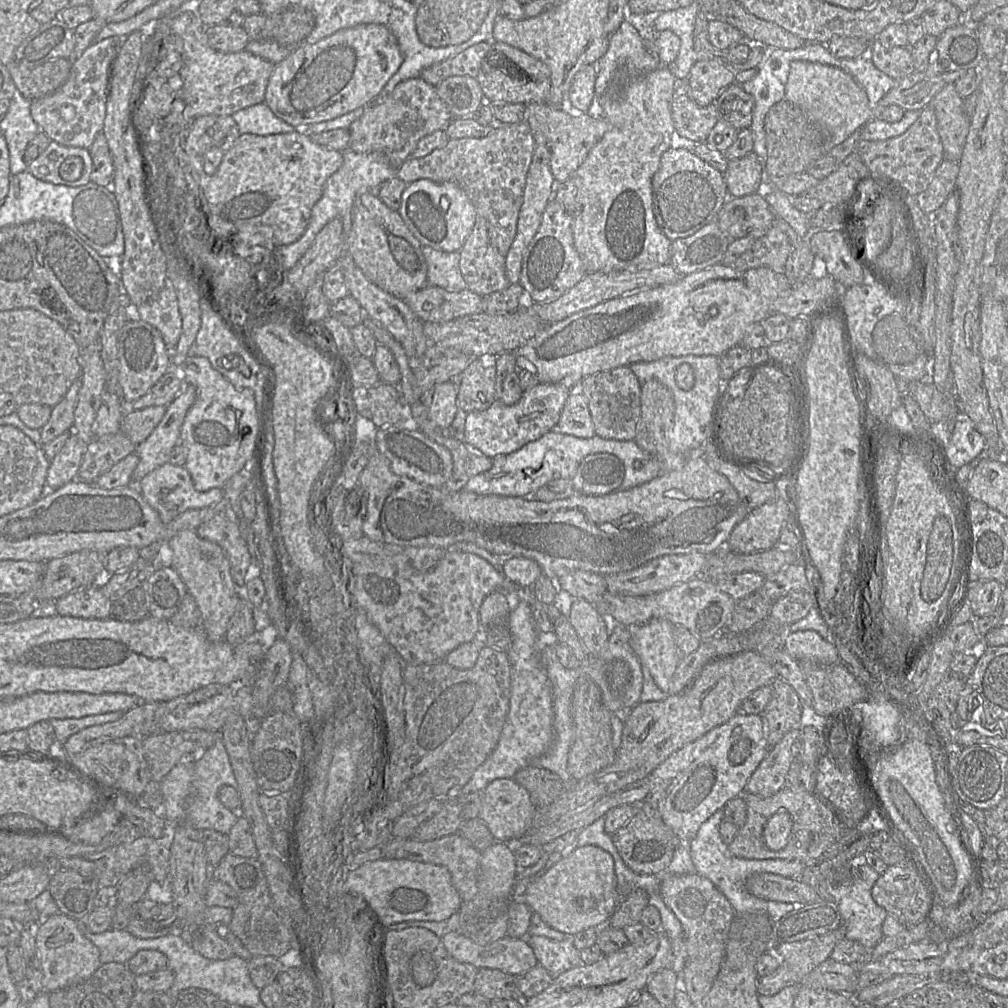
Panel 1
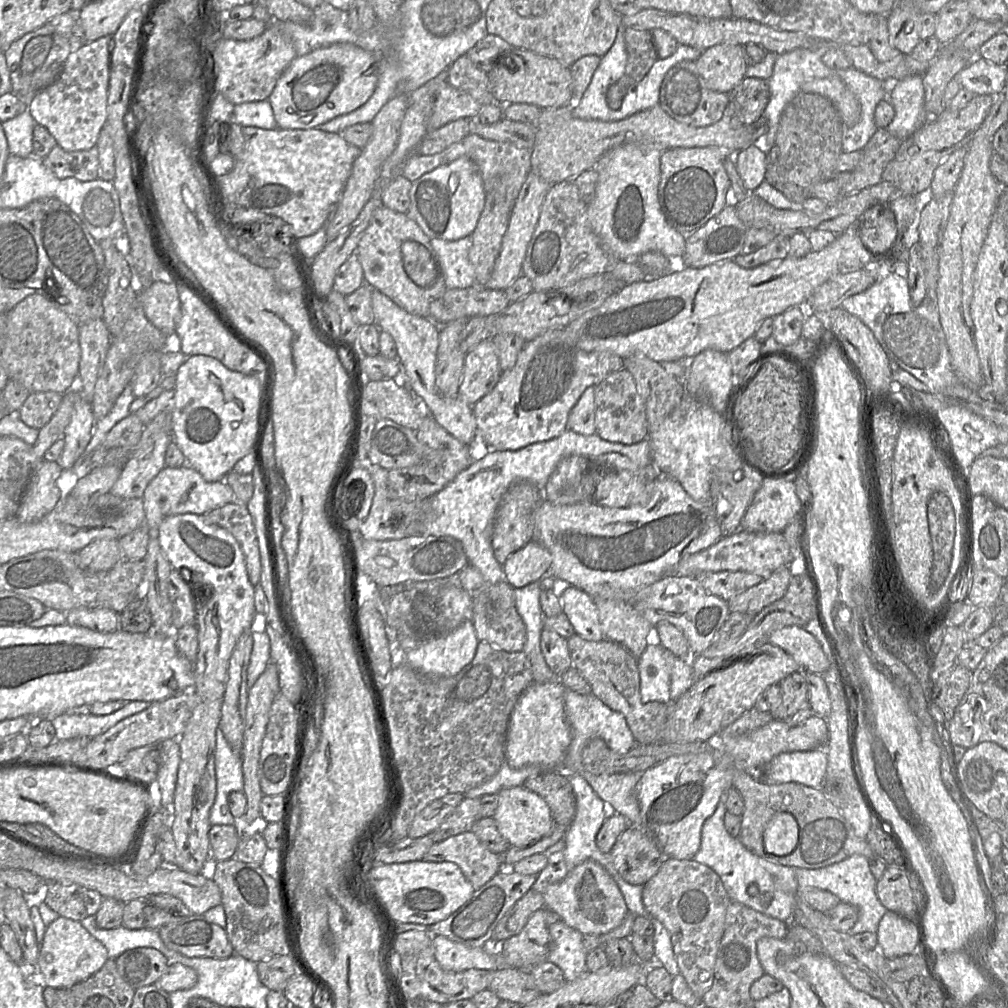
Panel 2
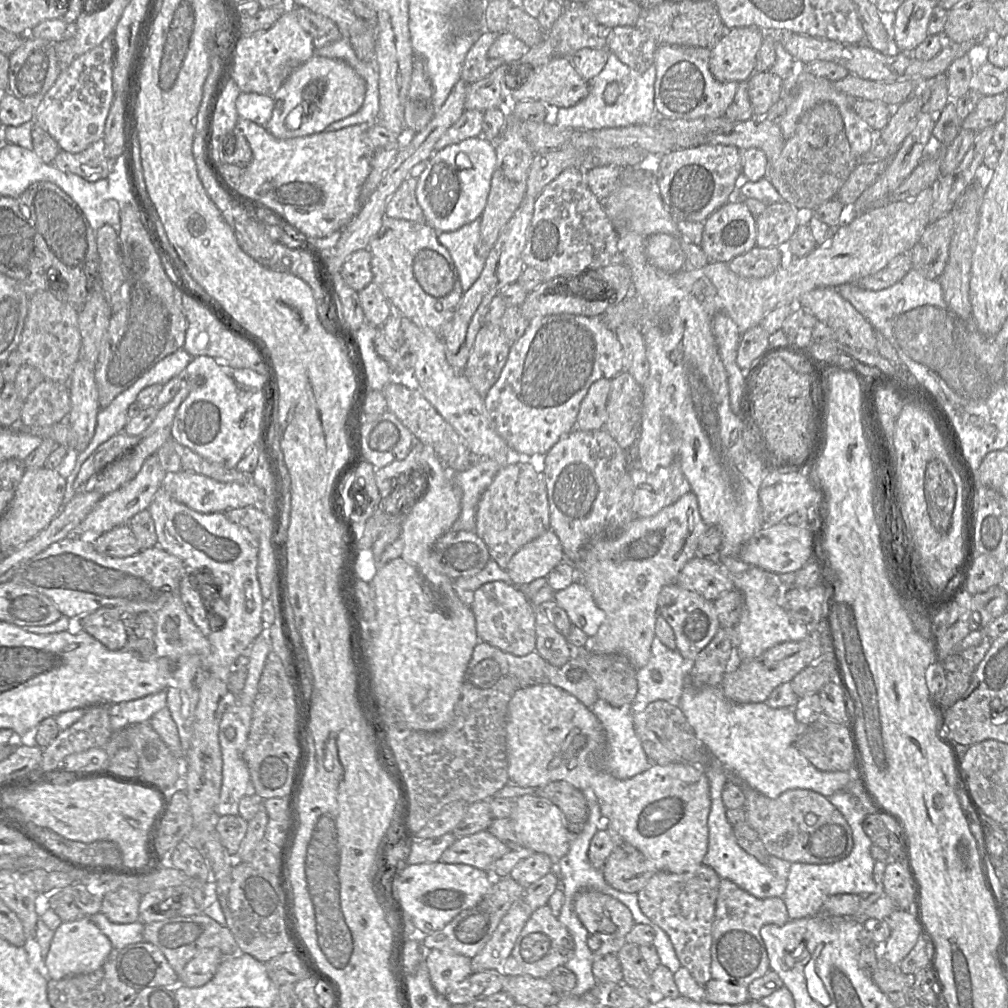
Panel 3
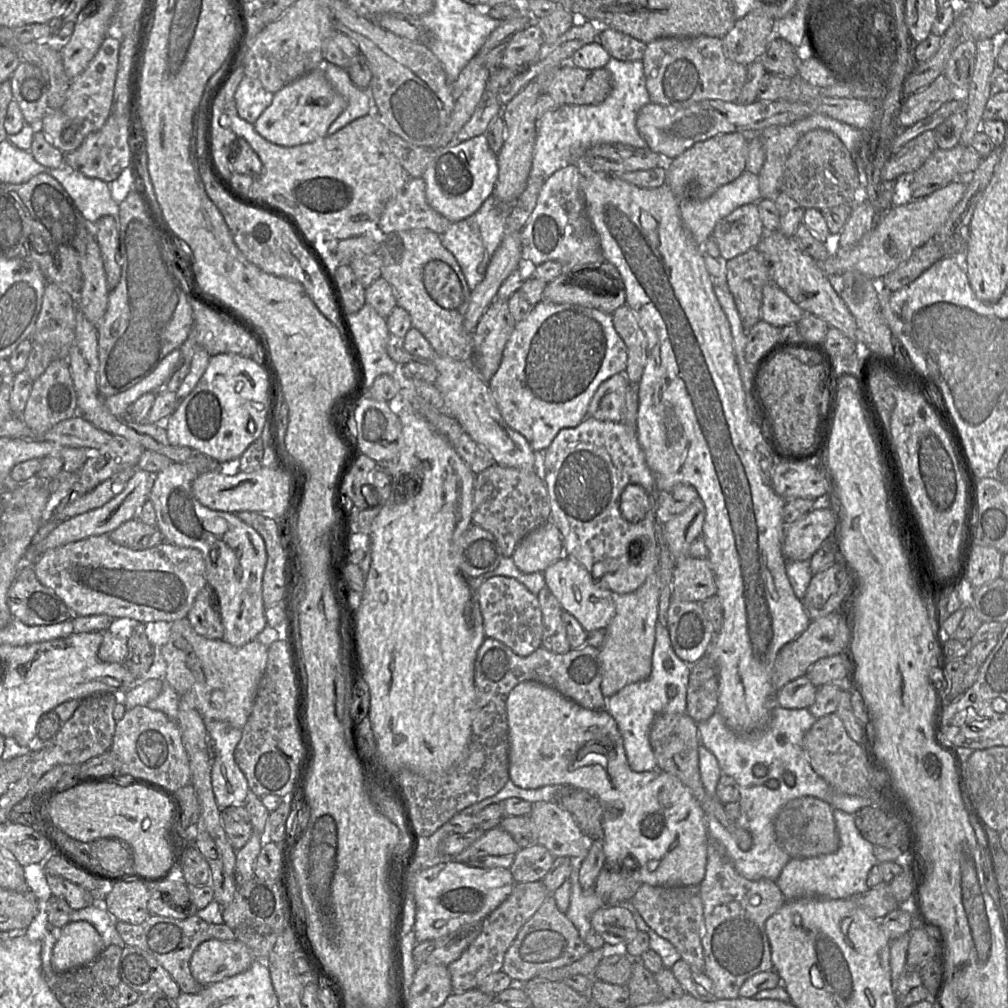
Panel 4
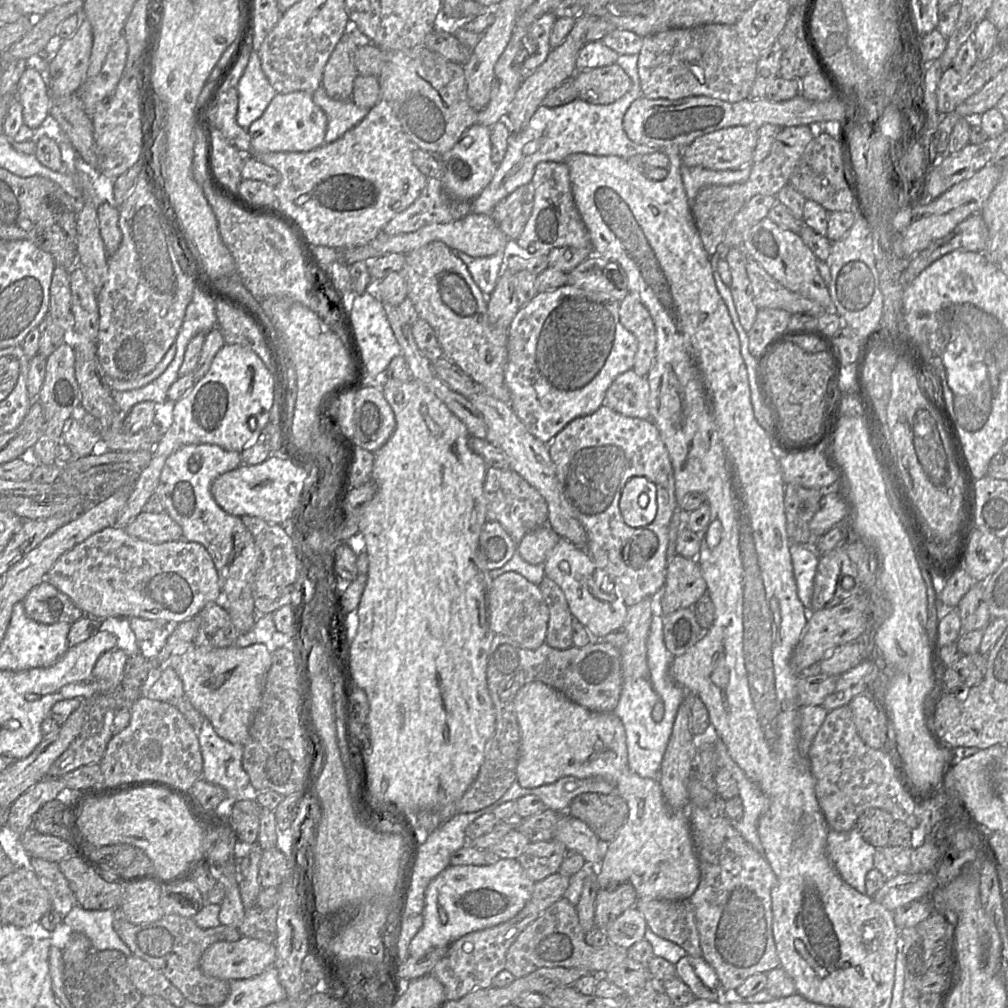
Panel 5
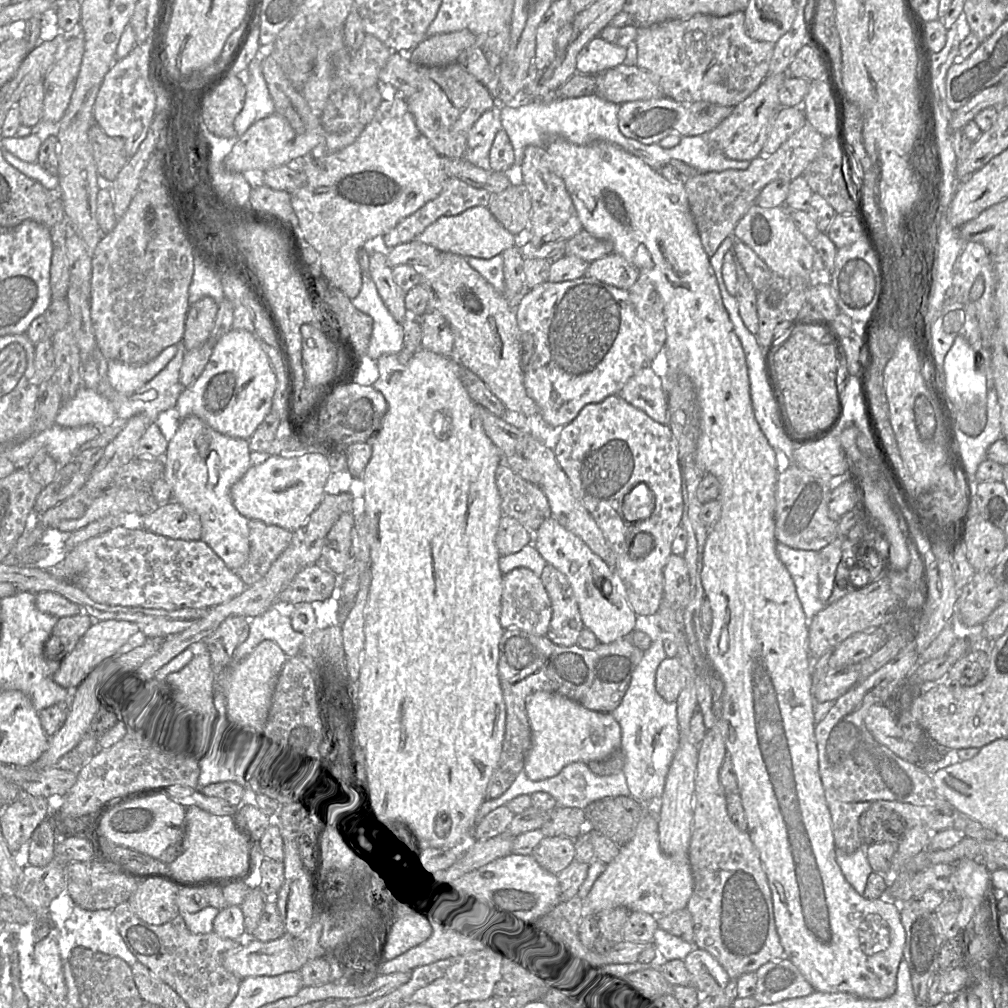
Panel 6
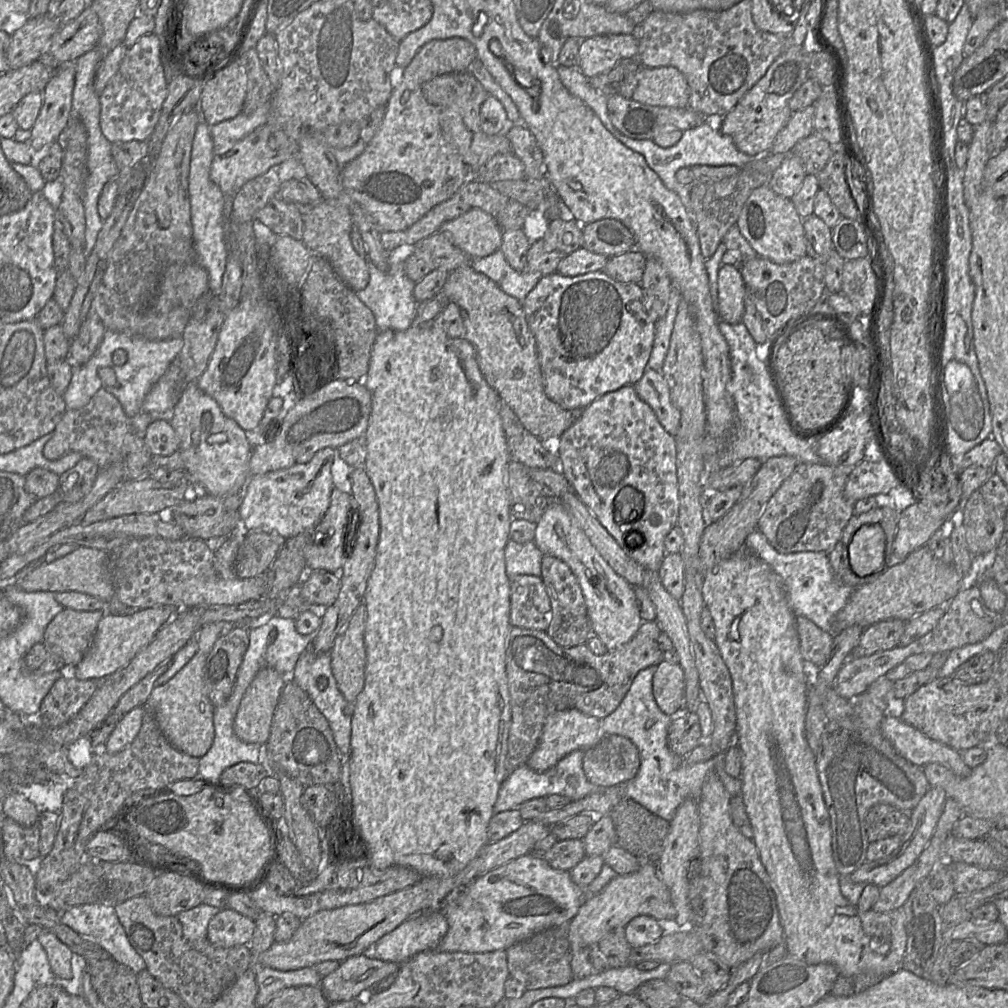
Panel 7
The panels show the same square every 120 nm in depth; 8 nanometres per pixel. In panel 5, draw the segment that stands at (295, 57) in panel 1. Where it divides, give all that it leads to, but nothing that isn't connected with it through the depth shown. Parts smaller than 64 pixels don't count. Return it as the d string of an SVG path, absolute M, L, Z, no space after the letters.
M304 91L277 93L260 118L247 129L252 155L268 152L307 152L325 144L325 112L314 103L313 95Z

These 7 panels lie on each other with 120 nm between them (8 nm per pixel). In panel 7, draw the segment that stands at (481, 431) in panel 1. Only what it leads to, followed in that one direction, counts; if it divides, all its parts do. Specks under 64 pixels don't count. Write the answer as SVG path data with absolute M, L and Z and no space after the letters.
M603 270L582 274L579 276L564 276L559 272L543 276L534 288L522 301L522 307L526 316L528 327L534 336L540 369L543 378L545 394L561 407L569 410L583 410L598 397L615 391L625 385L634 385L638 382L649 360L656 328L656 321L651 319L648 311L647 299L640 283L622 283L606 274Z

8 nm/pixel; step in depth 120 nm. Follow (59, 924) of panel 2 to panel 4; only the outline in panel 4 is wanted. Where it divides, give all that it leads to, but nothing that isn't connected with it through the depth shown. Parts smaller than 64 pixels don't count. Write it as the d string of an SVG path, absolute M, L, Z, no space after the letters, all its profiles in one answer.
M86 921L65 925L53 949L56 973L68 971L94 960L105 948L97 930Z

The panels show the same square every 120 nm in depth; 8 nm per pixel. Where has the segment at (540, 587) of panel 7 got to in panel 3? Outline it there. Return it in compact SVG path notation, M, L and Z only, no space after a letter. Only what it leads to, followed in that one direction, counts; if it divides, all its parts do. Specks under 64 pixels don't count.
M501 580L485 583L475 590L471 609L479 641L515 656L525 656L536 649L535 607L516 587Z

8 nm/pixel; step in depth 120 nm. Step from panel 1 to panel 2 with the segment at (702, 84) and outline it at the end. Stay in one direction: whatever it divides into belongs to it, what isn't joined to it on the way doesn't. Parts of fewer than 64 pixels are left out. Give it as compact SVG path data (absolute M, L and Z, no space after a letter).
M738 44L709 47L695 63L706 87L721 93L730 93L745 78L748 67L743 45Z

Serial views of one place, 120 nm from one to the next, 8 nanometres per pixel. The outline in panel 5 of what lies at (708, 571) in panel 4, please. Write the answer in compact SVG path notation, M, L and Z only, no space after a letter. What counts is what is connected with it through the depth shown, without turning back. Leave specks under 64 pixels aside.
M675 555L666 567L665 583L659 596L653 596L656 611L665 616L681 608L693 607L707 593L707 584L702 576L699 564L694 559Z

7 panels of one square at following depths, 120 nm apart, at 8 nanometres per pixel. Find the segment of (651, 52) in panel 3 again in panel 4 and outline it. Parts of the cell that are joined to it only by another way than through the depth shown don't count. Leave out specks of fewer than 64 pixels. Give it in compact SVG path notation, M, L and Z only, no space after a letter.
M600 28L599 43L611 57L621 61L642 61L646 44L628 34L611 28Z

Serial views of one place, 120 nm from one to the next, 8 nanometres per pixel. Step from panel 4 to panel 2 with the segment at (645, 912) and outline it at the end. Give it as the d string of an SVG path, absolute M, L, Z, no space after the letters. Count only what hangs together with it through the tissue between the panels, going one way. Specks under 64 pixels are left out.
M666 858L642 892L645 909L668 930L680 974L700 1000L712 986L720 940L730 898L720 877L708 866L692 860Z

